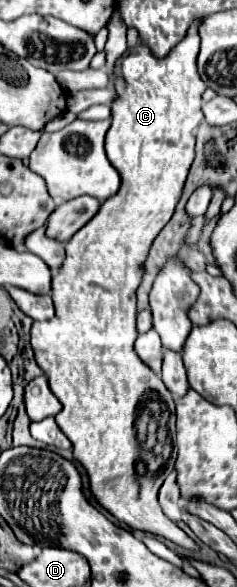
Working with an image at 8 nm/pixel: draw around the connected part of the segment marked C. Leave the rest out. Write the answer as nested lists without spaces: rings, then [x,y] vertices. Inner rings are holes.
[[[201,20],[191,22],[185,38],[169,50],[167,56],[157,58],[151,48],[139,42],[133,48],[127,48],[117,61],[111,74],[111,82],[117,96],[111,102],[111,128],[105,136],[105,152],[109,162],[121,176],[121,188],[117,194],[107,198],[99,214],[65,244],[67,258],[63,266],[53,276],[51,298],[55,304],[55,316],[47,322],[33,322],[31,326],[31,346],[39,368],[49,380],[51,392],[63,404],[63,410],[55,416],[55,422],[67,434],[73,444],[73,458],[85,468],[89,476],[89,490],[95,500],[113,514],[121,524],[131,530],[141,530],[159,538],[165,538],[189,552],[197,552],[199,544],[189,538],[175,522],[171,522],[159,502],[157,492],[175,466],[178,450],[175,448],[175,403],[171,392],[165,388],[161,378],[149,370],[135,354],[133,342],[137,338],[135,330],[135,290],[141,280],[141,264],[147,256],[147,250],[159,230],[173,216],[175,204],[181,198],[181,190],[195,158],[195,136],[193,128],[201,122],[201,96],[207,86],[197,72],[197,54],[199,54],[199,24]],[[149,394],[157,394],[171,413],[168,421],[169,436],[173,446],[172,454],[163,470],[155,464],[155,472],[145,474],[137,470],[137,458],[141,452],[139,442],[135,442],[135,418],[139,416],[139,406],[147,400]]]

